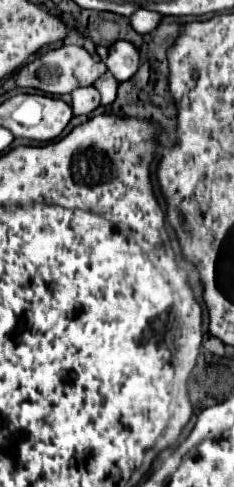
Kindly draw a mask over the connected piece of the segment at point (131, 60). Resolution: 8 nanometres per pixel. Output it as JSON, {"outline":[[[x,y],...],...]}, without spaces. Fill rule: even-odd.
{"outline":[[[117,41],[109,47],[107,69],[117,77],[117,81],[125,81],[133,77],[139,69],[139,49],[129,41]]]}

